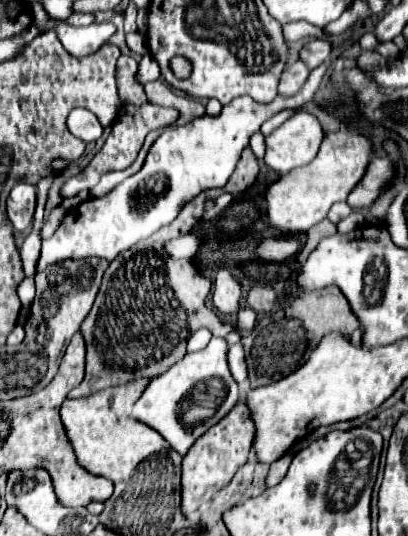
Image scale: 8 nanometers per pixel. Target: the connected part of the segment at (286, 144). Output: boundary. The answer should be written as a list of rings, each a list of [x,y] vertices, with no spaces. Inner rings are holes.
[[[296,111],[266,137],[264,163],[278,173],[288,173],[290,169],[302,167],[316,157],[322,137],[322,127],[314,115]]]

